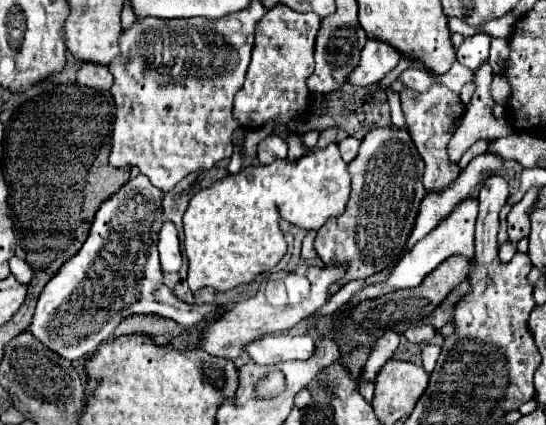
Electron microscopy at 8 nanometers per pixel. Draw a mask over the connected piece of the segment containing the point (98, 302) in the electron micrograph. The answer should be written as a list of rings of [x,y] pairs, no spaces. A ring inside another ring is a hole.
[[[144,175],[130,179],[118,195],[112,195],[100,207],[82,249],[46,283],[26,331],[50,351],[76,361],[96,351],[112,335],[114,327],[130,315],[160,315],[180,325],[198,325],[206,317],[210,325],[212,313],[220,309],[218,305],[188,305],[162,281],[156,249],[162,223],[162,191],[152,187]]]

